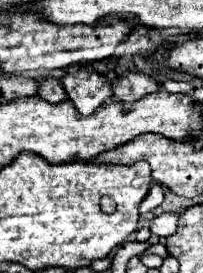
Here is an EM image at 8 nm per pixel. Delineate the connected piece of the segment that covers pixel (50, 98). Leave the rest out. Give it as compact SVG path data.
M46 78L46 80L40 84L38 96L44 98L46 102L52 102L52 104L60 104L60 102L66 100L64 88L62 88L60 80L56 80L56 78Z

